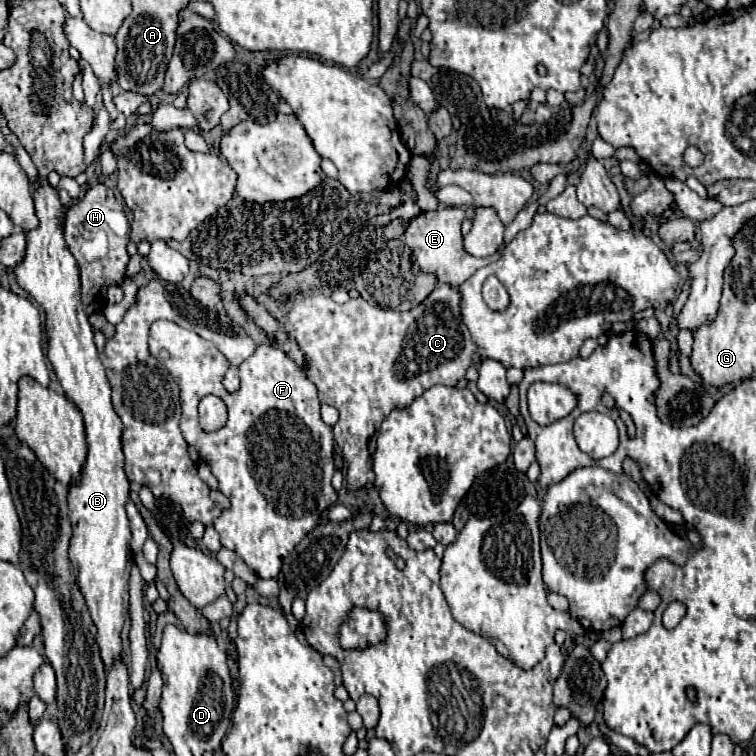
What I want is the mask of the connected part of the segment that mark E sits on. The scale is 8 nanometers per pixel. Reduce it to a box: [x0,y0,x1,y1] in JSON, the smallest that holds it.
[404,206,506,286]

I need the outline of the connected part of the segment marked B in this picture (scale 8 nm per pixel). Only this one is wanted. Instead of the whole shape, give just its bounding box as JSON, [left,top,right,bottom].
[14,176,132,668]

